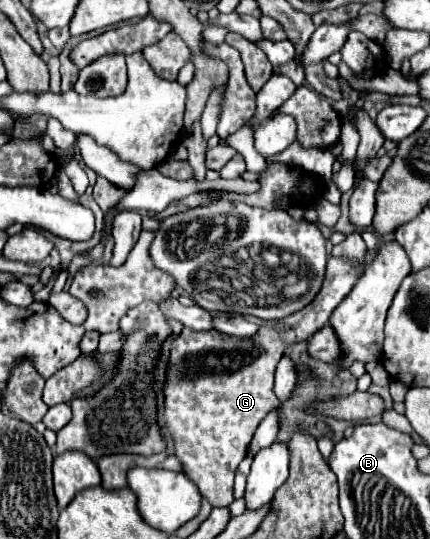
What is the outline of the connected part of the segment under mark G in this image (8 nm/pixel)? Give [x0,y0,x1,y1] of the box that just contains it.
[164,251,376,507]

